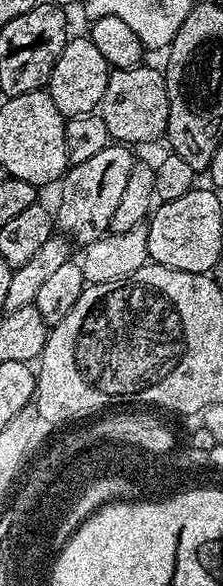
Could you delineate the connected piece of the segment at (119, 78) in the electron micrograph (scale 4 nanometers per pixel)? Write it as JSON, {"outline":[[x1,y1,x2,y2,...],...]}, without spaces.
{"outline":[[140,66,138,68,116,68,111,73,109,82,105,86,105,94,99,103,97,114,105,122,109,129,112,141,124,146,136,146,135,144,151,144,154,140,162,141,167,134,169,126,169,90,167,78,162,71,155,68]]}

